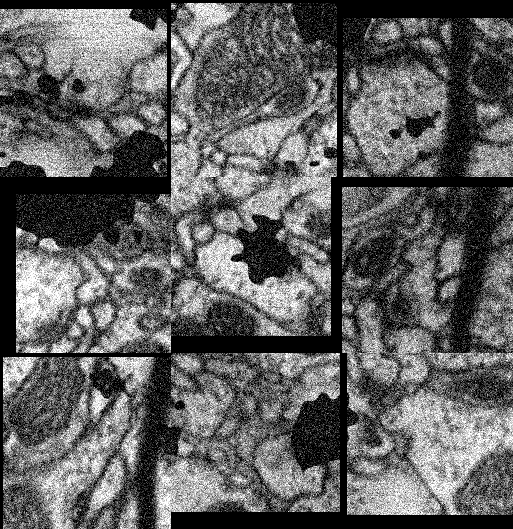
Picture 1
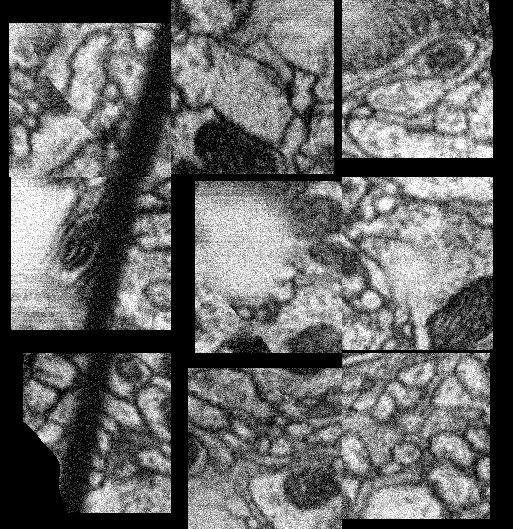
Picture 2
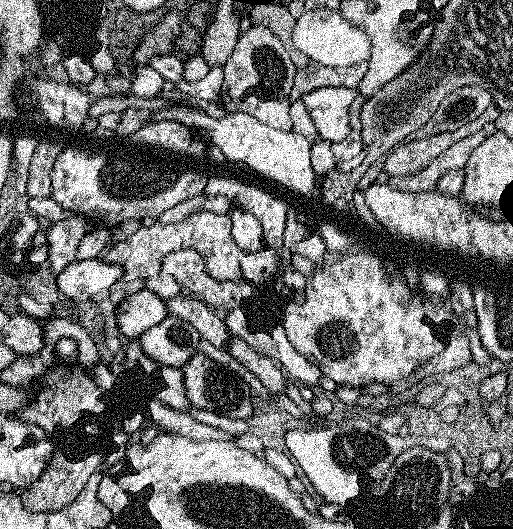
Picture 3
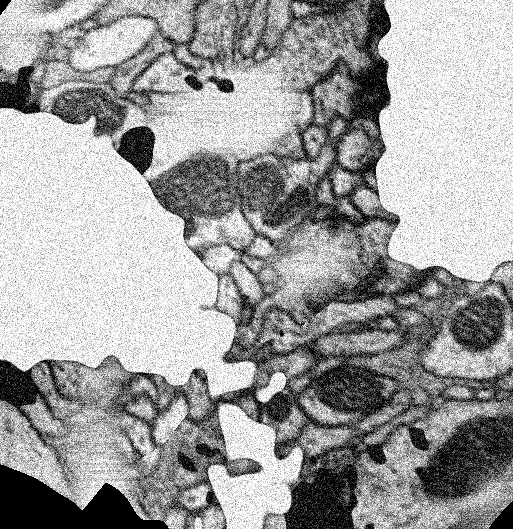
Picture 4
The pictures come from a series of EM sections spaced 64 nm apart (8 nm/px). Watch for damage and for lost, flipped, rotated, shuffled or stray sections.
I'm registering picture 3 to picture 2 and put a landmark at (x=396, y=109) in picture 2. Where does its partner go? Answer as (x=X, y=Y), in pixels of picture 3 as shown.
(x=401, y=176)

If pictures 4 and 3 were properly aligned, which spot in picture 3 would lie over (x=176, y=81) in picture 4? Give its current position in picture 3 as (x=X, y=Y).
(x=336, y=124)

